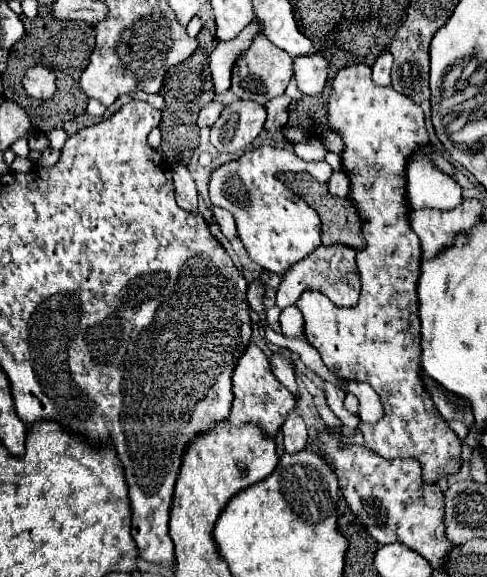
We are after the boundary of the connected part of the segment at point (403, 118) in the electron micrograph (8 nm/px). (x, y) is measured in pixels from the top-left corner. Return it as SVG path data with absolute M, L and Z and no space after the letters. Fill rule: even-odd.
M353 64L353 66L347 66L347 68L341 68L337 72L337 76L333 78L333 84L331 84L331 96L327 100L327 120L329 120L329 126L339 132L343 136L343 142L345 142L345 150L343 150L343 168L345 172L349 174L349 180L351 180L351 200L363 220L363 236L367 238L367 246L363 250L357 252L357 266L359 266L359 272L361 272L361 296L359 296L359 302L357 306L353 308L339 308L339 306L333 306L333 302L321 294L319 290L305 290L299 300L295 302L295 306L301 310L303 318L305 318L305 338L309 340L311 346L315 346L321 354L321 360L325 362L325 366L337 374L339 378L345 378L345 380L353 380L353 382L367 382L379 396L381 396L381 402L383 402L383 410L385 410L385 416L377 422L377 424L361 424L361 430L363 430L363 436L365 436L365 446L373 452L377 452L379 456L383 458L417 458L423 466L423 480L425 482L435 482L439 480L441 476L447 476L447 474L453 474L459 470L459 456L461 456L461 440L457 438L457 434L445 424L445 420L439 416L439 412L435 410L433 402L431 402L431 396L429 392L425 390L425 386L421 384L421 378L419 378L419 370L421 370L421 362L419 362L419 356L421 356L421 346L419 346L419 316L417 316L417 280L419 280L419 266L421 266L421 242L417 238L417 234L411 230L409 226L409 210L407 210L407 198L405 198L405 168L407 168L407 158L415 152L415 148L421 148L425 144L429 144L429 136L427 136L427 128L425 128L425 120L423 120L423 110L421 106L399 94L397 90L393 90L391 86L383 88L383 86L377 86L373 80L371 80L371 68L365 66L365 64Z

